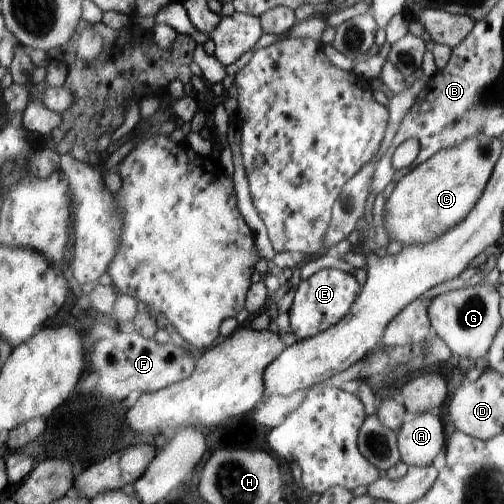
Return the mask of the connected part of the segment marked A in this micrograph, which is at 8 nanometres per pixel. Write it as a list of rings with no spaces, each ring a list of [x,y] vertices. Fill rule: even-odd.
[[[431,413],[409,416],[397,431],[397,443],[401,461],[408,466],[430,467],[432,460],[442,452],[444,426],[441,418]]]

